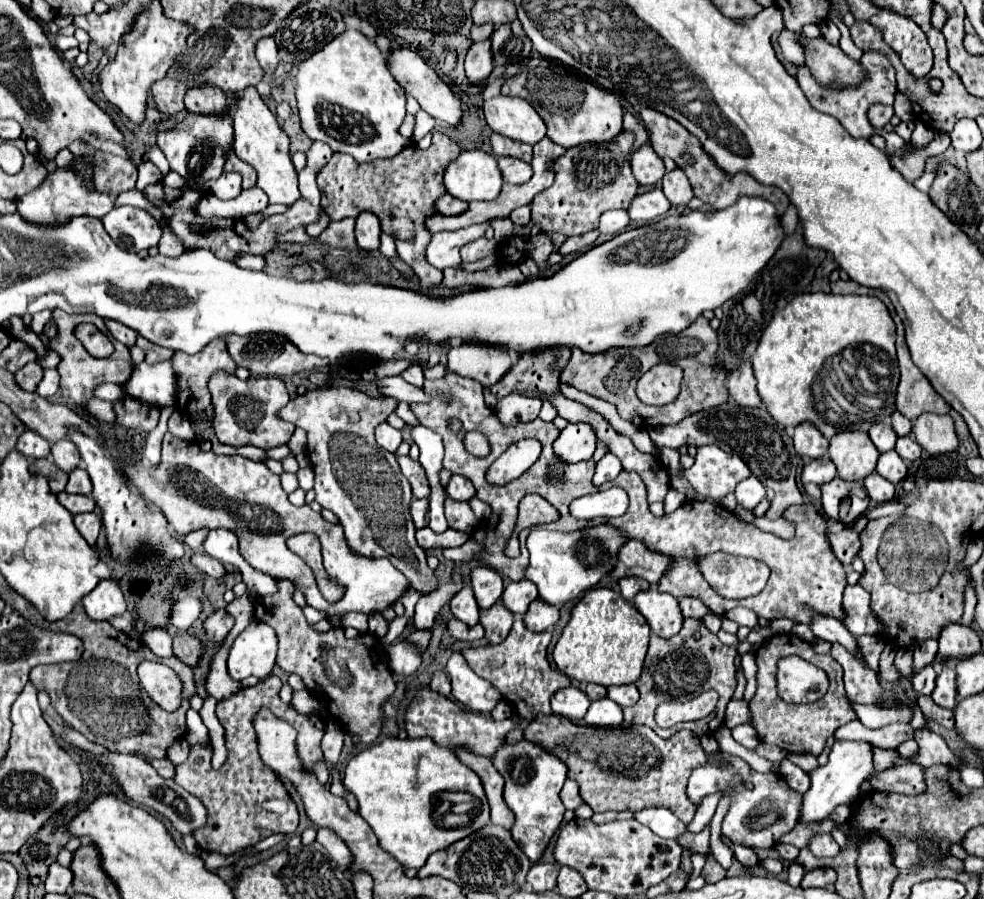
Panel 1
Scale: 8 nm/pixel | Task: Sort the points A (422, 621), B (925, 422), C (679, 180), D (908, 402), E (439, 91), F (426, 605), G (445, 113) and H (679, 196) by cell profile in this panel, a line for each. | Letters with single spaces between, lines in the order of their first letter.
A F
B
C H
D
E G

